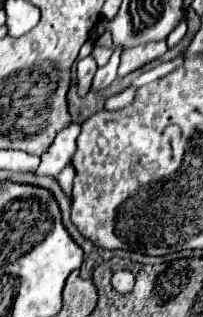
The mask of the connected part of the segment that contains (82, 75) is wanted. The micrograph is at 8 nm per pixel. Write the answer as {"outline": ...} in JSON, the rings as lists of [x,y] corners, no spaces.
{"outline":[[[85,57],[77,63],[77,93],[81,97],[85,97],[89,93],[95,71],[97,71],[97,63],[93,57]]]}

